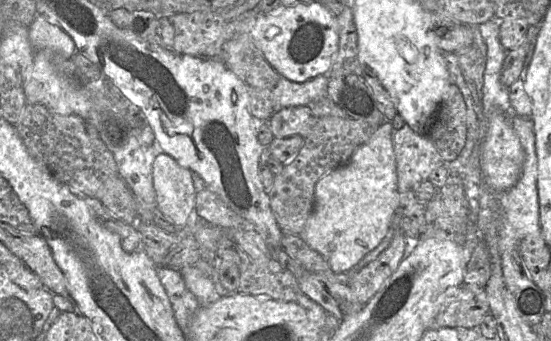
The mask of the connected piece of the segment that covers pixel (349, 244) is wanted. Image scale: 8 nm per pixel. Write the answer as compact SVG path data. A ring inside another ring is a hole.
M384 121L369 140L354 151L346 163L328 172L316 183L314 208L299 236L328 262L335 273L353 268L379 245L389 230L399 195L392 133L391 123Z

